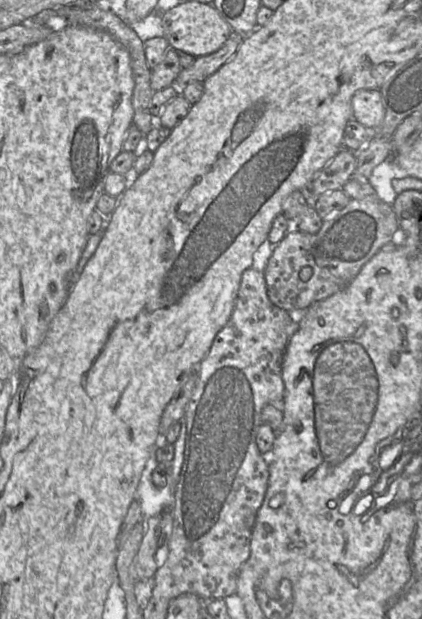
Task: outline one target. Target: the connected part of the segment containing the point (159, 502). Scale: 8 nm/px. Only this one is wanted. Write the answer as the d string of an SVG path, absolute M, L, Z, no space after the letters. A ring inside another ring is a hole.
M151 455L142 471L136 490L144 519L157 516L166 510L172 510L173 495L168 486L157 488L152 482L152 472L157 465L155 455Z

